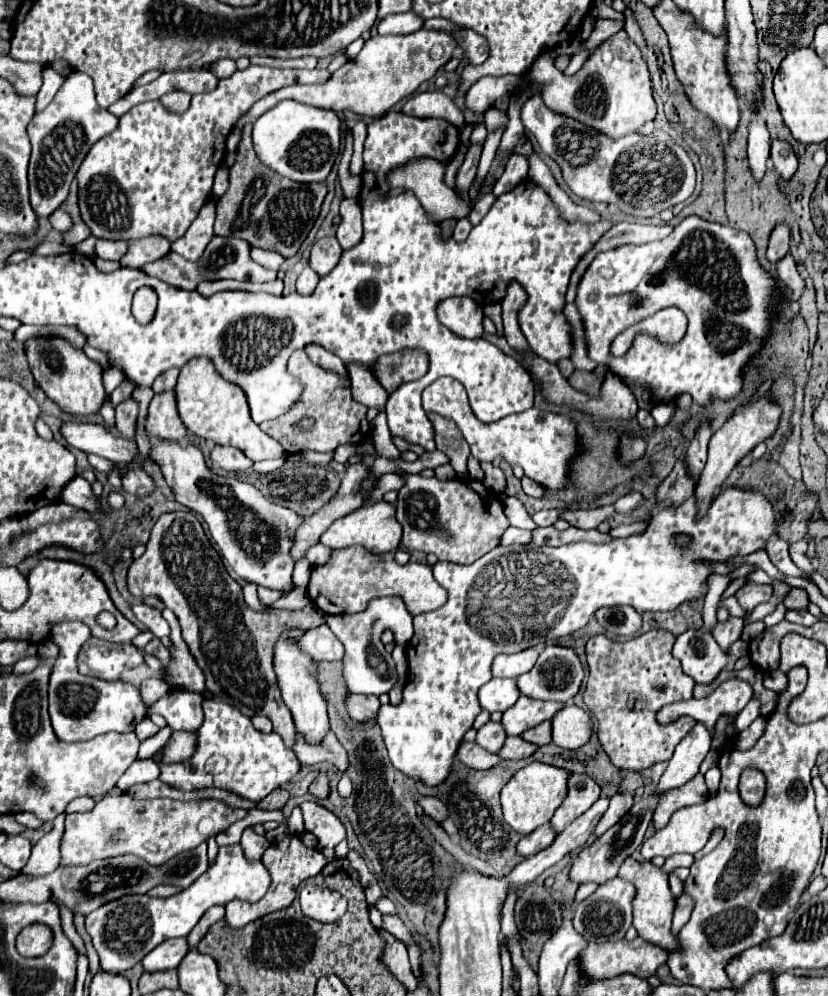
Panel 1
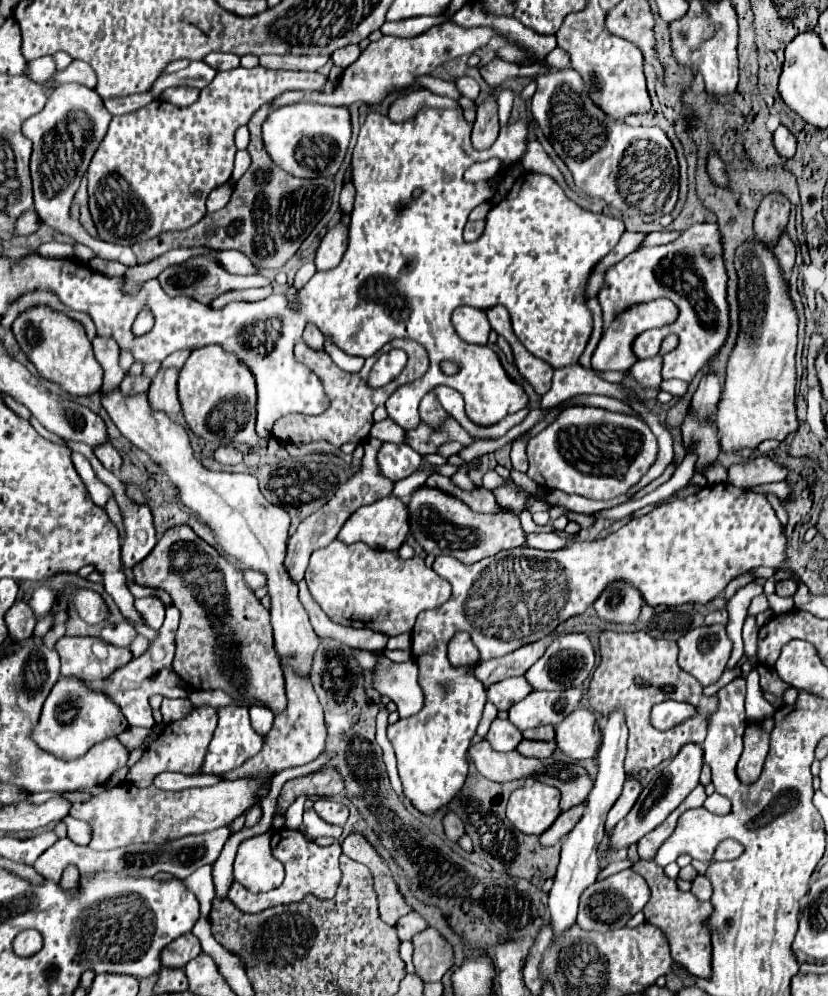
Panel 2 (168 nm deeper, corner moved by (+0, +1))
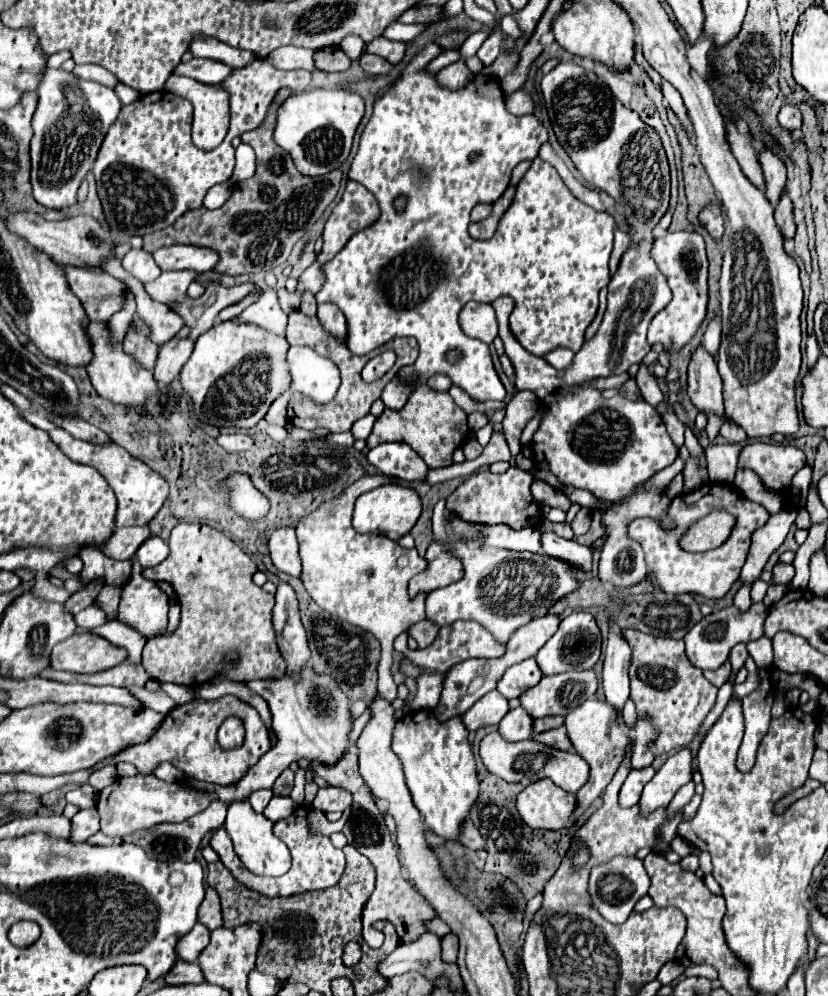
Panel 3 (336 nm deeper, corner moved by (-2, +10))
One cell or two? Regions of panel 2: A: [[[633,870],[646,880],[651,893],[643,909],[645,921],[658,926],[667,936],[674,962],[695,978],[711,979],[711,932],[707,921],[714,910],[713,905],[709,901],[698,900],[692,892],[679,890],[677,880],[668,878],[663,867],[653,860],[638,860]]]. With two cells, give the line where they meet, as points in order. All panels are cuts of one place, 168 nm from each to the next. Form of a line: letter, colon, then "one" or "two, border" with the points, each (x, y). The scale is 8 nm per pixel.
A: one

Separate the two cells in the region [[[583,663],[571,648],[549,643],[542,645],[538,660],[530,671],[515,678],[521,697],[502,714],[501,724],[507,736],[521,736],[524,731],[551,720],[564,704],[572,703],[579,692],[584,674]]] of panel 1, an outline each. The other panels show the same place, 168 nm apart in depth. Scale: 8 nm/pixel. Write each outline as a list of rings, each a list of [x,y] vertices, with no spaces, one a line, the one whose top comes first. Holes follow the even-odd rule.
[[[549,643],[542,645],[534,667],[515,678],[515,681],[521,695],[540,701],[569,704],[581,688],[584,673],[583,663],[573,649],[557,643]]]
[[[521,695],[515,705],[502,714],[501,724],[507,736],[521,736],[524,731],[551,720],[564,707],[563,703],[540,701]]]

